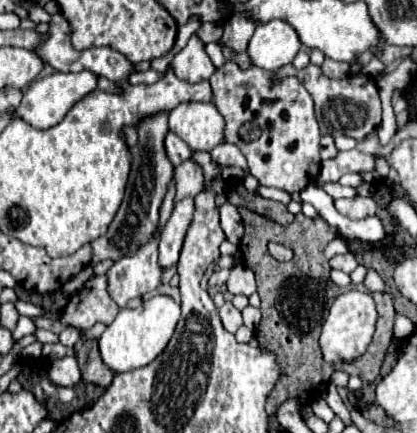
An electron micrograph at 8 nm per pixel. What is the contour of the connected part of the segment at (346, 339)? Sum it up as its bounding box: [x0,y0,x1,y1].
[319,291,377,365]

